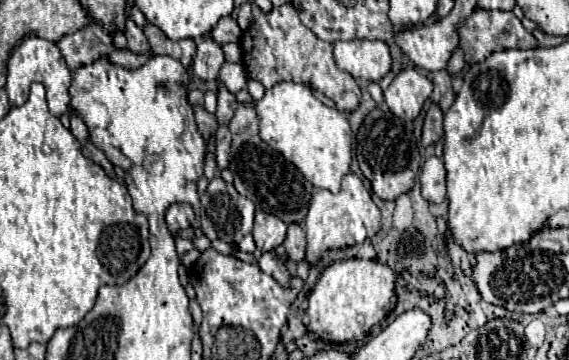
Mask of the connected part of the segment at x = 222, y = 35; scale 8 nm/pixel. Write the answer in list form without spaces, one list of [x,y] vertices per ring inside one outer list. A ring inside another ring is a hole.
[[[222,17],[222,21],[218,21],[216,29],[210,35],[214,37],[214,41],[218,41],[220,45],[224,45],[224,43],[230,43],[230,41],[240,41],[242,29],[238,27],[236,19]]]

